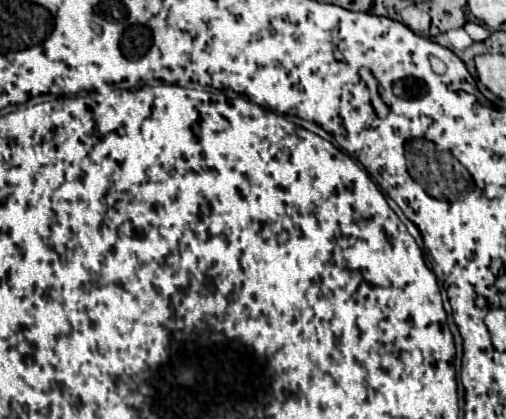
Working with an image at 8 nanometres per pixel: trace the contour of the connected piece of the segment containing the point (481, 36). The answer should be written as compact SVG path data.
M468 22L466 26L464 26L464 30L468 32L468 36L474 40L474 42L482 42L482 40L486 40L490 33L484 26L480 26L480 24L474 24L474 22Z

